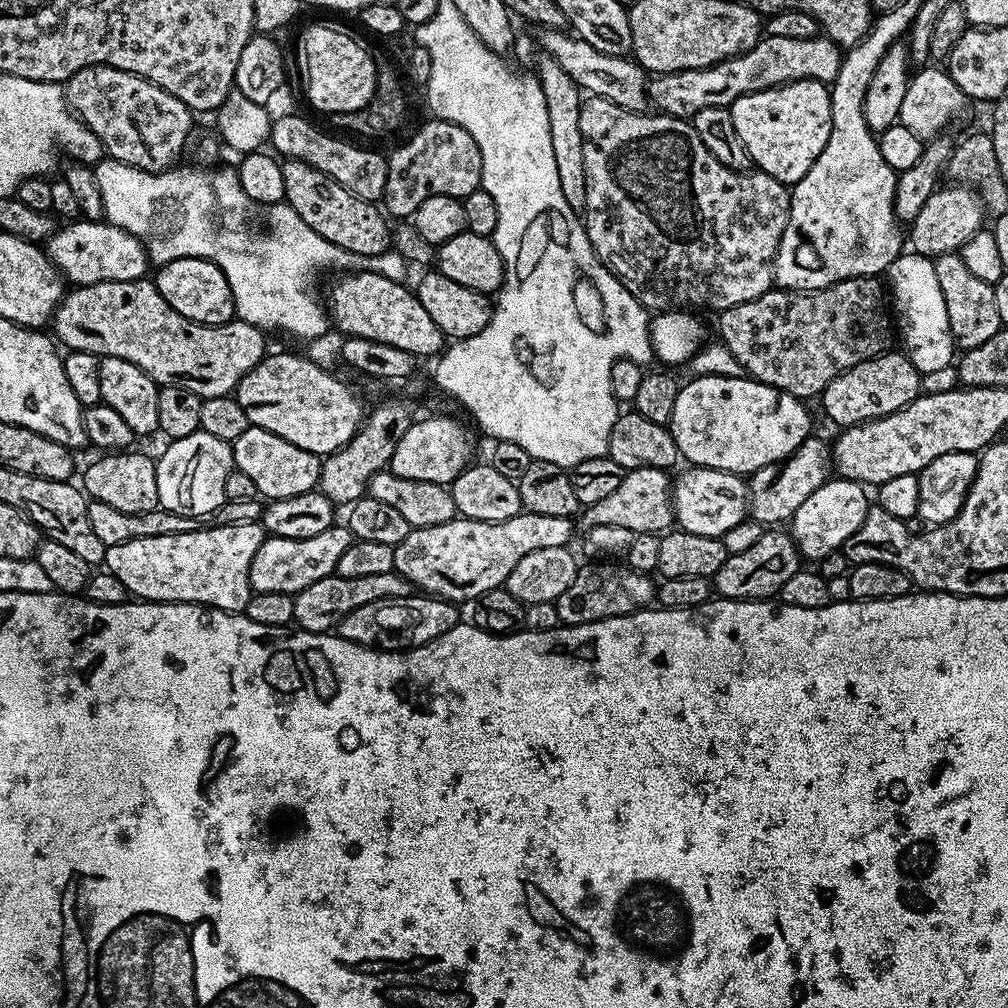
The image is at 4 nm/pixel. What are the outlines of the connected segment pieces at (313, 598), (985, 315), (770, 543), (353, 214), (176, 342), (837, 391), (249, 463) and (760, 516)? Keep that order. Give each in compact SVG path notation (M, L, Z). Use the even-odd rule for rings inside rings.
M393 570L386 574L374 574L363 578L342 578L335 574L318 578L318 582L306 586L306 590L292 596L294 602L294 624L302 632L331 633L350 610L378 602L382 598L402 598L413 595L414 589L399 572Z
M947 252L932 260L934 274L938 274L938 286L942 286L942 298L946 298L946 314L950 318L952 339L961 349L967 350L974 346L982 346L994 334L1001 331L1002 325L998 318L998 305L994 303L994 287L982 282L966 266L959 252Z
M764 530L752 546L742 553L728 555L726 562L722 562L722 570L718 570L714 577L714 592L717 597L725 600L766 600L775 597L781 586L801 568L802 557L791 535L784 530Z
M285 159L282 163L282 182L286 182L284 200L298 214L298 218L302 218L310 230L318 230L326 242L334 242L334 246L342 246L342 250L359 256L377 256L393 247L389 217L373 201L358 198L334 182L334 178L314 170L301 160Z
M141 278L139 280L127 280L126 282L98 282L97 284L81 284L73 287L71 290L65 291L64 299L60 301L60 305L56 307L56 311L50 321L51 327L56 327L54 336L61 345L65 344L65 349L74 352L93 352L95 356L113 356L114 358L126 358L126 362L134 362L141 370L146 373L151 380L156 381L157 385L165 384L181 384L186 390L190 390L199 396L226 396L235 393L238 382L250 370L254 370L254 366L258 366L258 362L263 360L266 355L264 349L265 333L261 329L256 328L252 324L248 324L245 320L233 318L227 324L199 324L190 318L182 318L182 314L178 314L178 310L174 310L174 306L170 306L170 302L166 302L166 298L162 298L162 294L157 290L155 283L151 279Z
M889 350L883 356L870 358L831 380L822 393L825 414L839 426L863 424L866 420L876 420L905 408L921 395L921 373L917 372L907 355L897 352Z
M250 426L231 445L235 471L248 475L257 493L268 500L294 498L294 494L306 494L320 483L321 457L294 446L294 442L286 442L286 438L278 438L278 434L270 434L270 430Z
M816 434L809 435L807 440L795 448L785 460L774 462L770 466L762 466L757 472L751 473L748 485L748 510L753 521L763 526L784 526L791 521L793 514L822 486L830 476L830 444L829 441L819 440Z

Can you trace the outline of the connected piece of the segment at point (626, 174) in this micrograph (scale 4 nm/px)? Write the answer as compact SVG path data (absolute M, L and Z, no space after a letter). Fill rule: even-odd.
M601 96L585 99L580 105L578 123L582 126L582 155L586 157L586 202L582 223L584 233L592 243L592 249L618 278L618 282L622 282L622 286L630 290L636 301L645 310L651 310L653 313L666 312L677 306L684 310L701 310L700 308L723 310L766 294L774 284L776 251L790 214L792 193L789 185L759 170L735 172L733 168L722 166L722 162L718 162L714 154L710 154L706 146L702 146L702 138L698 138L698 134L687 119L667 114L648 115L647 111L632 112L614 102L604 100Z

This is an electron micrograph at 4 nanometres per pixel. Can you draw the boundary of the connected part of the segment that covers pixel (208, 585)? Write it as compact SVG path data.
M227 524L205 526L190 534L162 534L158 538L134 538L104 550L103 567L133 597L161 604L202 604L224 612L243 613L252 597L250 562L266 539L264 525Z

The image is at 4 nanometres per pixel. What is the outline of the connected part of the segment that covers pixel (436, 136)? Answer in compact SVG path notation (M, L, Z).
M428 118L413 134L412 140L400 144L387 153L388 169L382 208L389 217L410 218L422 202L431 196L455 196L463 198L481 187L482 156L478 142L462 126L449 120Z

